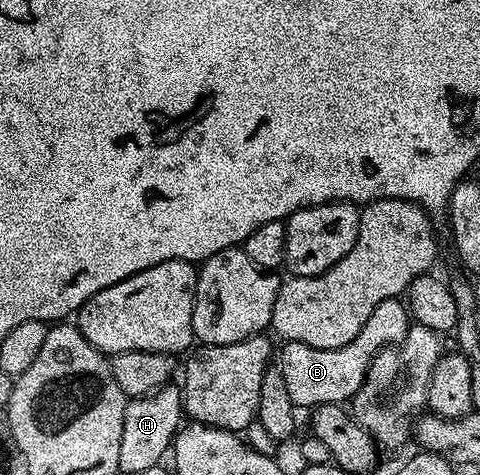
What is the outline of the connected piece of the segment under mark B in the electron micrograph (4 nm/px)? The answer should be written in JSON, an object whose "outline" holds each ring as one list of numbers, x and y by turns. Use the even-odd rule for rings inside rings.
{"outline":[[396,298,381,302,381,306,377,306,377,310,373,310,373,314,369,314,369,322,365,322,365,326,361,326,361,334,357,334,357,338,353,338,353,342,340,348,314,348,305,346,301,342,286,341,282,345,283,353,280,354,279,360,277,356,277,367,281,370,281,374,285,374,285,387,289,389,289,398,293,398,296,406,300,409,304,408,304,410,310,410,317,404,343,404,350,401,359,393,361,386,367,380,369,366,380,348,401,344,407,337,407,331,411,329,412,323,413,317,408,305,402,299]]}

